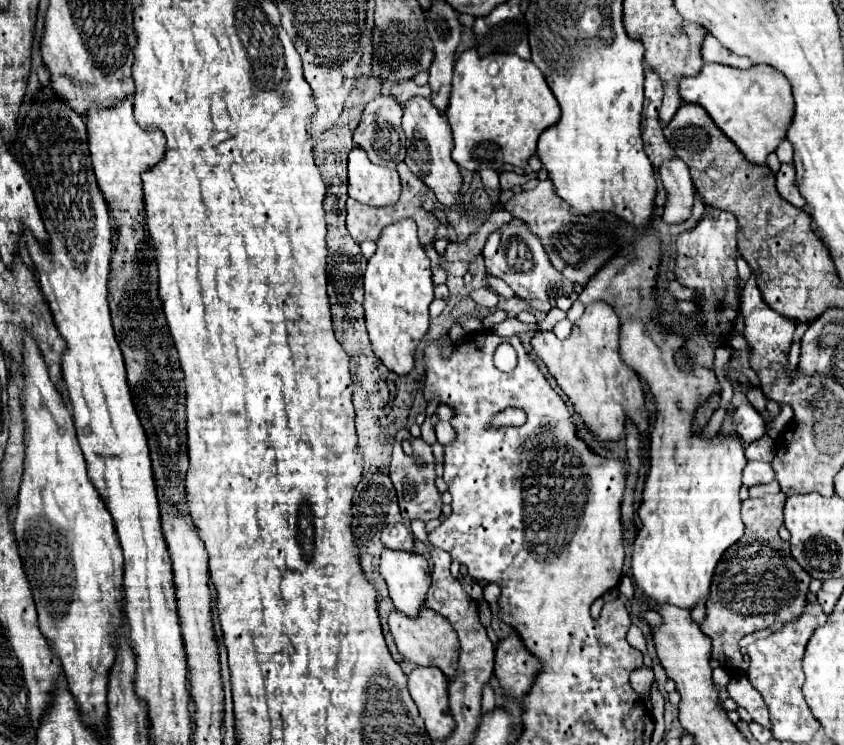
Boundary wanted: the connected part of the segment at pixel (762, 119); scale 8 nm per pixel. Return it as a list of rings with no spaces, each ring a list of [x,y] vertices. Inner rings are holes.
[[[706,63],[702,65],[700,73],[694,77],[682,77],[680,79],[680,97],[682,103],[694,103],[706,109],[706,113],[712,117],[712,121],[738,145],[738,149],[744,153],[744,157],[750,163],[766,163],[768,153],[776,151],[778,143],[784,139],[784,129],[788,129],[788,117],[792,117],[792,93],[788,81],[780,77],[770,65],[752,65],[746,71],[740,71],[736,67],[718,65],[718,63]]]

